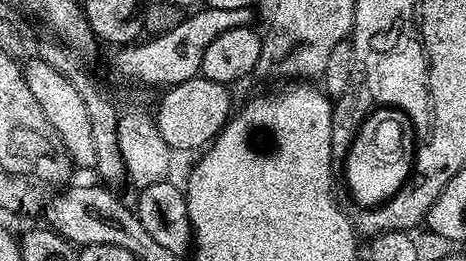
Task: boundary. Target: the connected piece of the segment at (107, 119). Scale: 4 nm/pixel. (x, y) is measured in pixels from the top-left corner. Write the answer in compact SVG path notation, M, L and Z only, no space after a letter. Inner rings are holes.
M54 40L49 41L43 44L40 57L48 64L52 64L52 68L56 68L56 72L60 72L60 76L68 76L68 81L75 86L77 94L84 99L86 111L88 111L88 116L92 120L92 137L96 144L96 164L93 169L103 178L99 179L107 187L118 188L121 182L123 184L127 181L124 157L121 156L120 144L117 143L117 122L120 106L117 106L110 99L109 92L82 67L82 62L78 59L81 57L71 47L59 44Z

